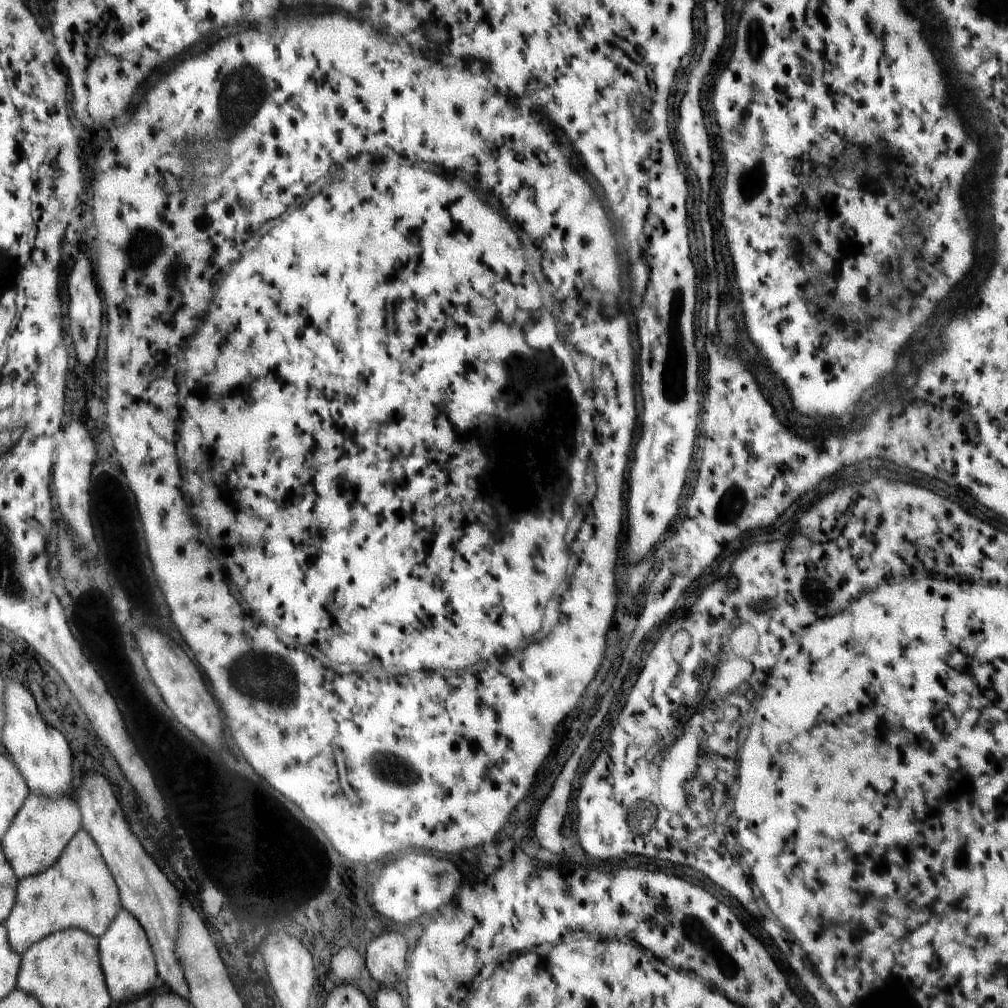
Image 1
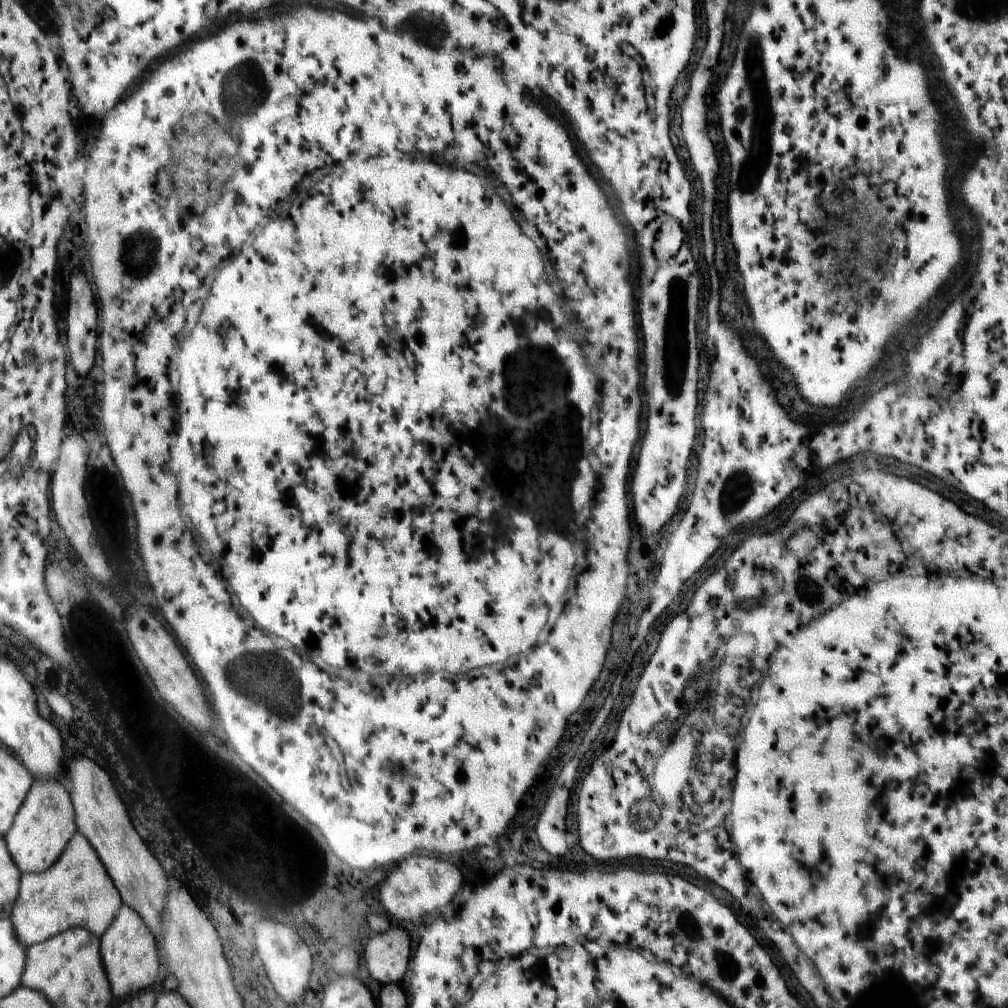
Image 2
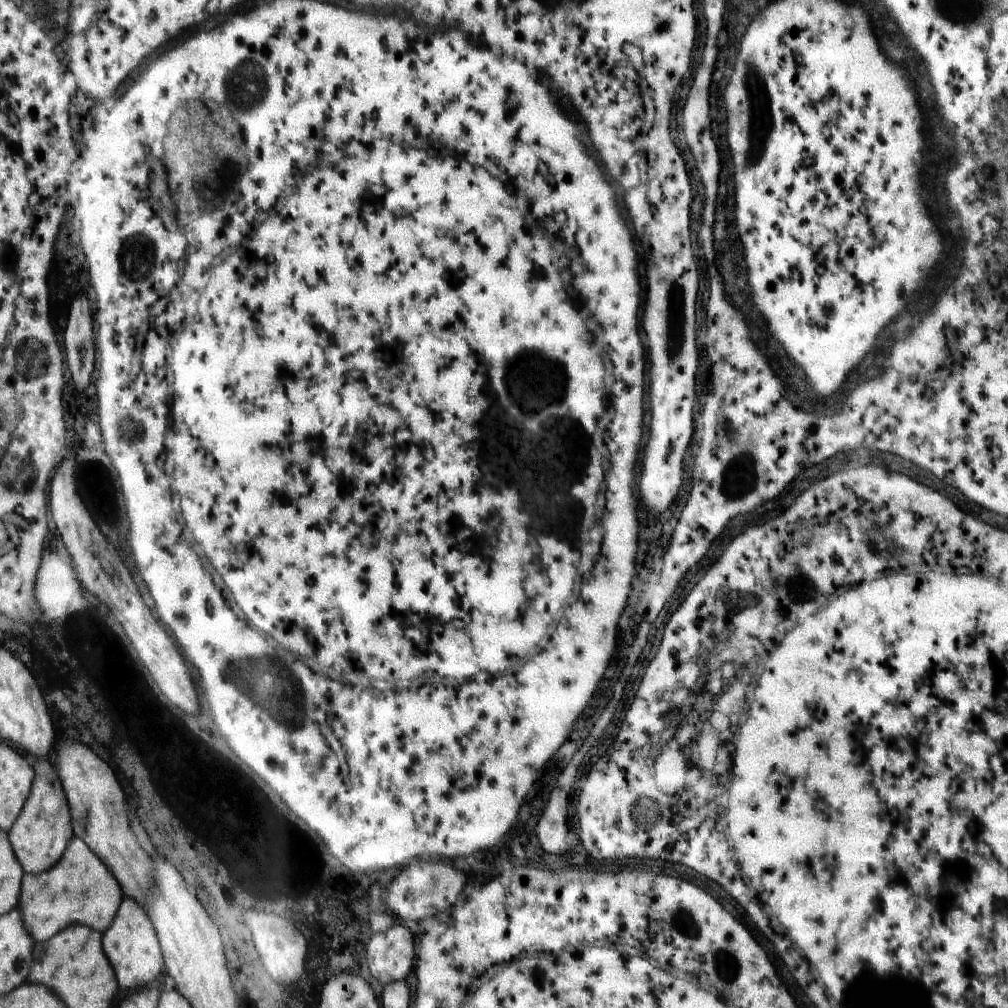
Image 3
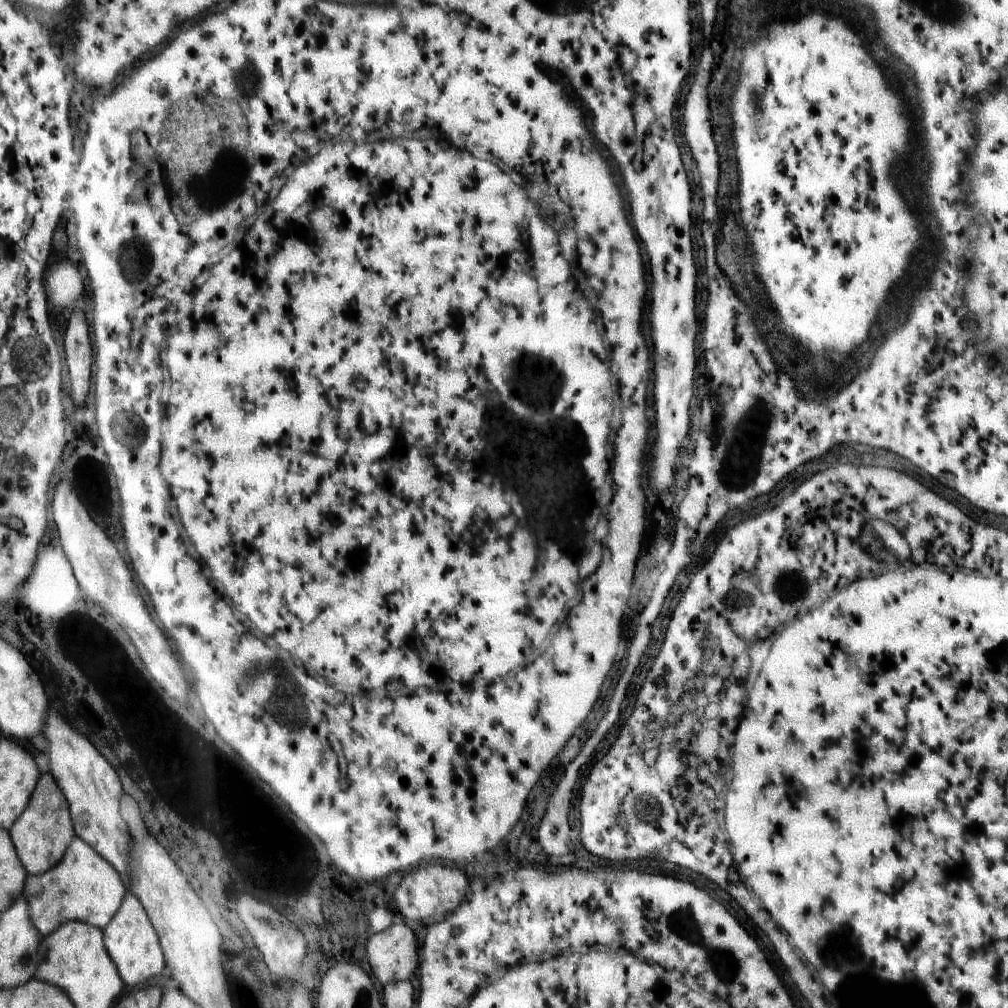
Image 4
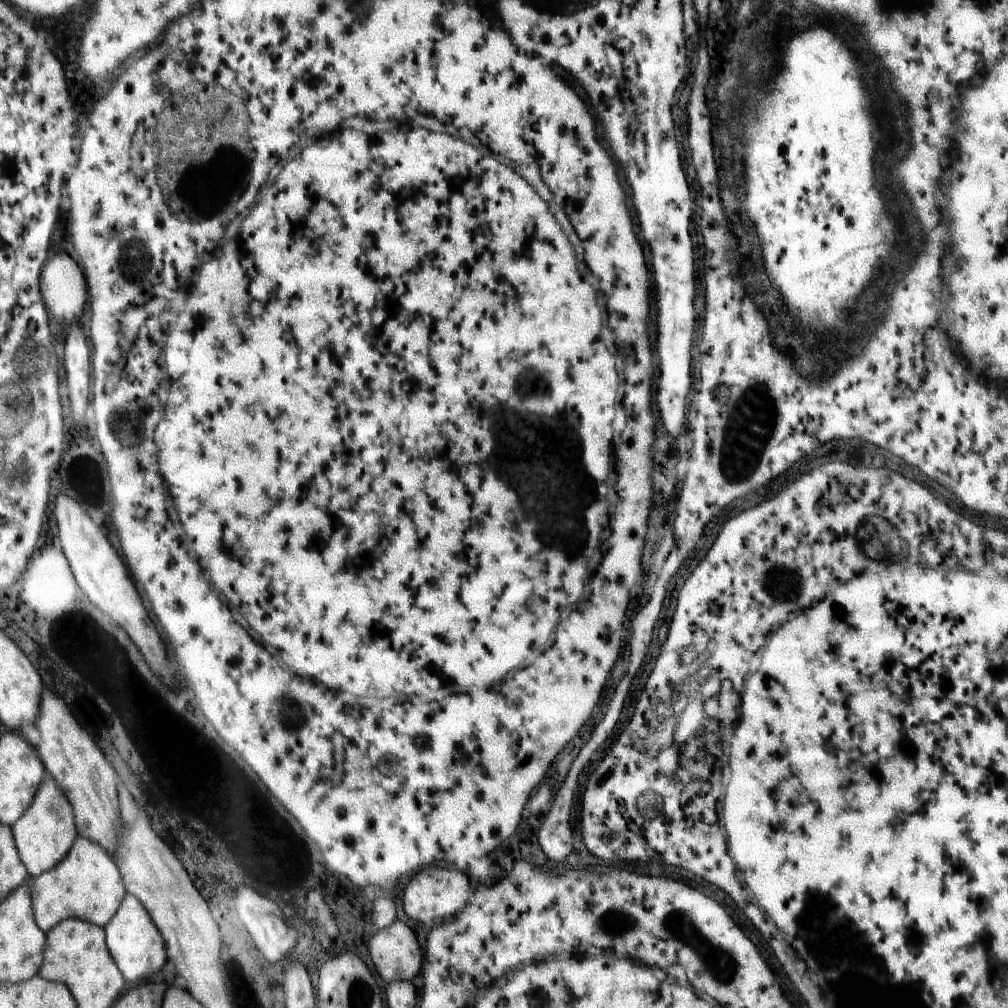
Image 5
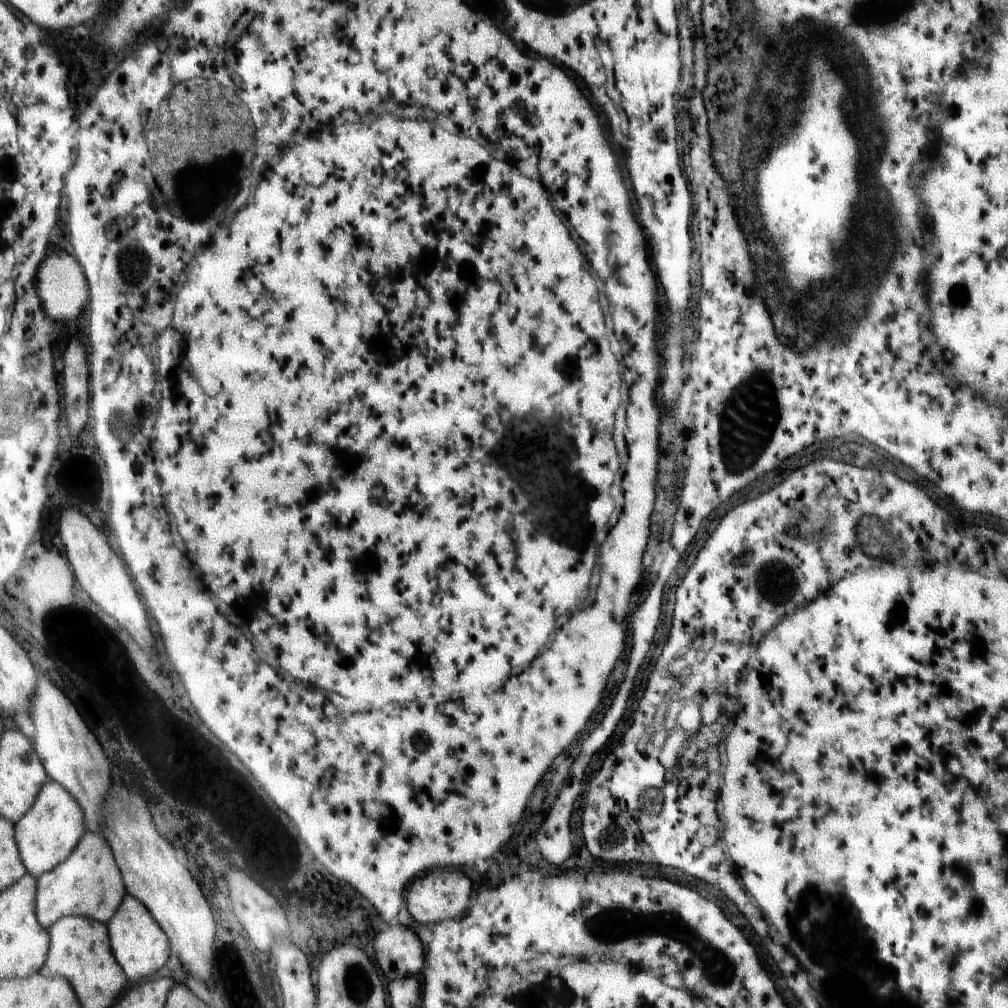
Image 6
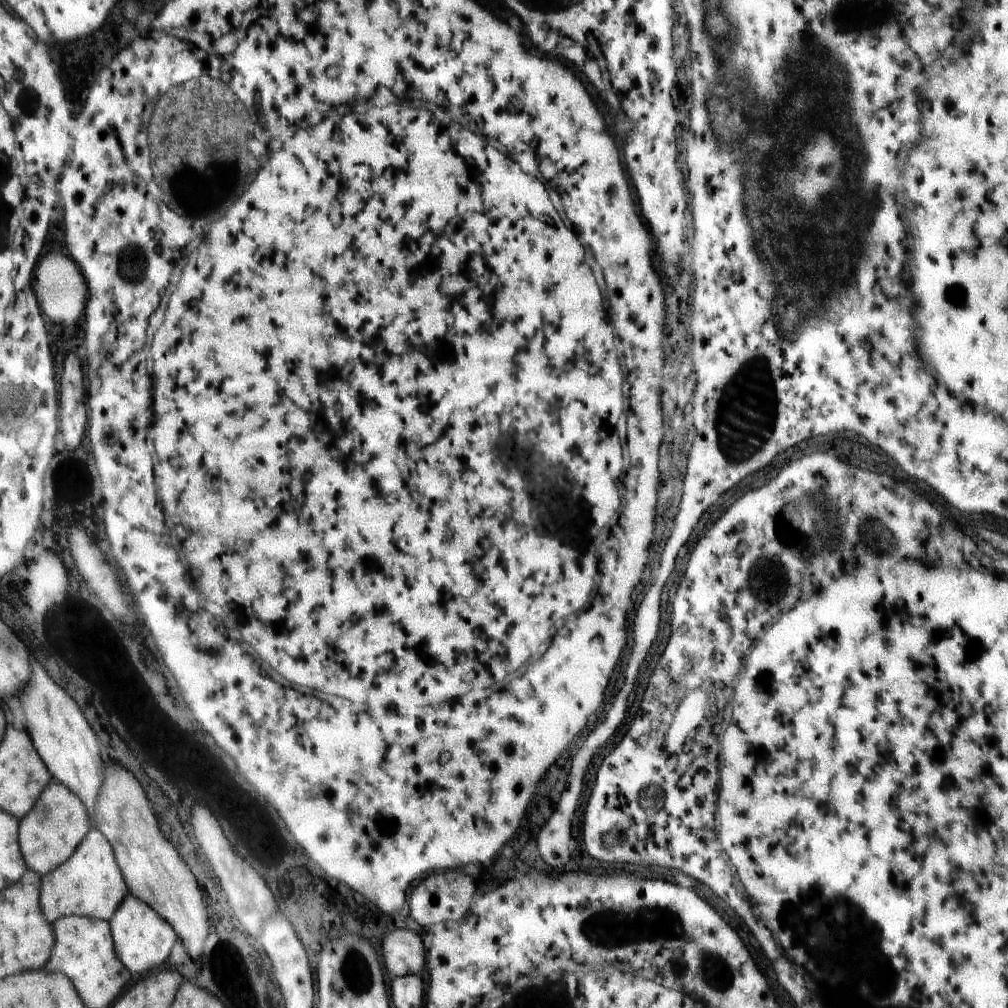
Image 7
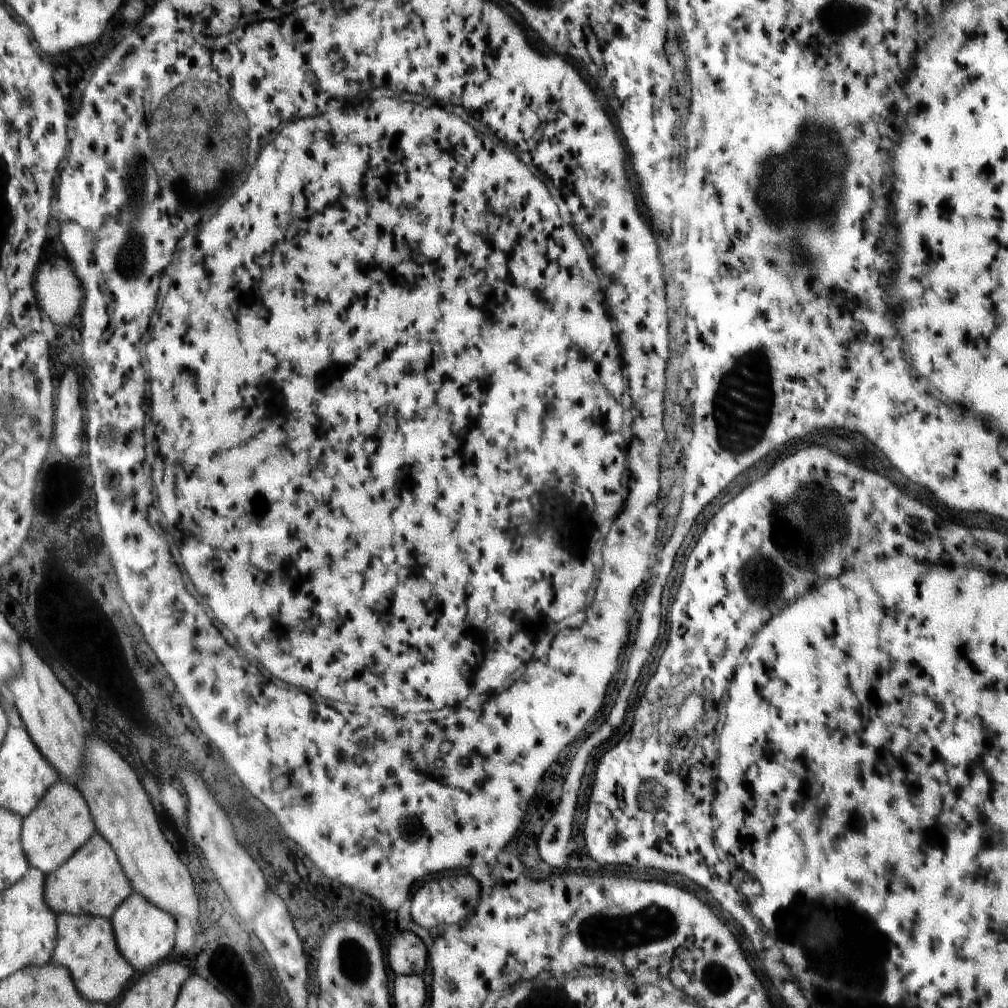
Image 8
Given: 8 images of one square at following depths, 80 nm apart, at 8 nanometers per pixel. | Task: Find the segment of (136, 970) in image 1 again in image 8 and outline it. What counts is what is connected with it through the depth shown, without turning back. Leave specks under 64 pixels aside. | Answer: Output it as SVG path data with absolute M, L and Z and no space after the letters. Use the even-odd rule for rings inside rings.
M132 892L118 906L110 919L121 954L136 970L148 970L154 962L158 962L160 958L170 954L170 950L174 946L174 932L176 932L174 917L155 907L143 895Z

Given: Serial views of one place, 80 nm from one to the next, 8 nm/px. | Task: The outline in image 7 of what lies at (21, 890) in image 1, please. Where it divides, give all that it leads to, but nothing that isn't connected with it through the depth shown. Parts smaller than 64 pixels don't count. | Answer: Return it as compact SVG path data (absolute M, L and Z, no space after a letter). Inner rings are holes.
M94 829L94 834L82 842L82 850L62 866L62 870L54 869L54 874L45 874L42 878L42 908L48 922L54 922L59 917L76 915L92 917L109 922L120 906L122 899L129 893L121 867L117 865L117 857L109 839Z

